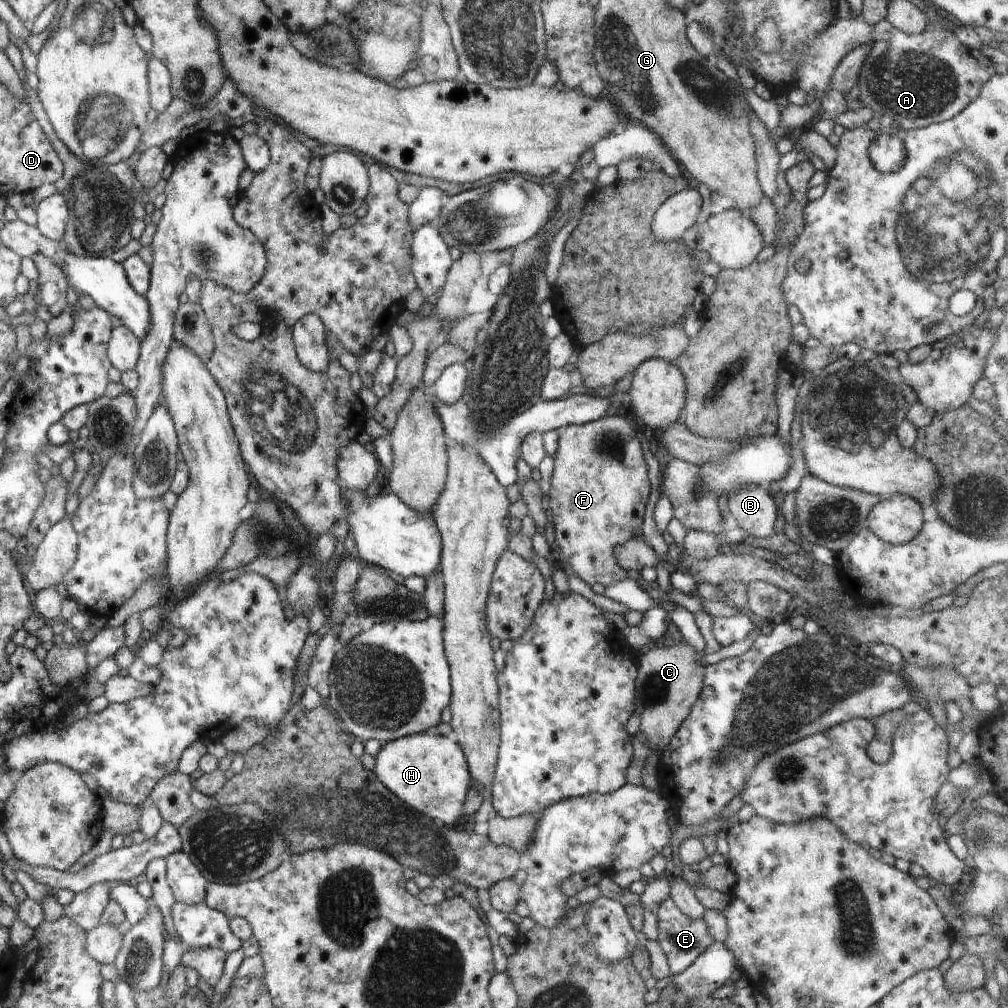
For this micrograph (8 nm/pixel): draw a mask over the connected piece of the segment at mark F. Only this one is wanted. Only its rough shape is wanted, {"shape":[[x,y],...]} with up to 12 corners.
{"shape":[[624,416],[559,433],[551,558],[588,586],[627,578],[615,549],[651,491]]}

